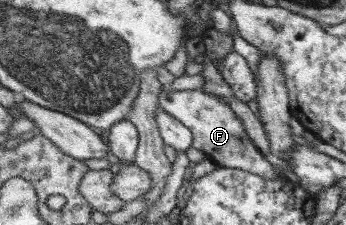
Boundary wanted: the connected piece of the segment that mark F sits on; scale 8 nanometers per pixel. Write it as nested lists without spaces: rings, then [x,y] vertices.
[[[198,89],[162,91],[159,96],[159,106],[191,130],[194,136],[192,146],[220,168],[241,169],[268,180],[280,178],[277,169],[260,154],[254,140],[248,136],[242,120],[234,114],[228,103],[224,103],[217,96],[218,94],[210,94]]]

